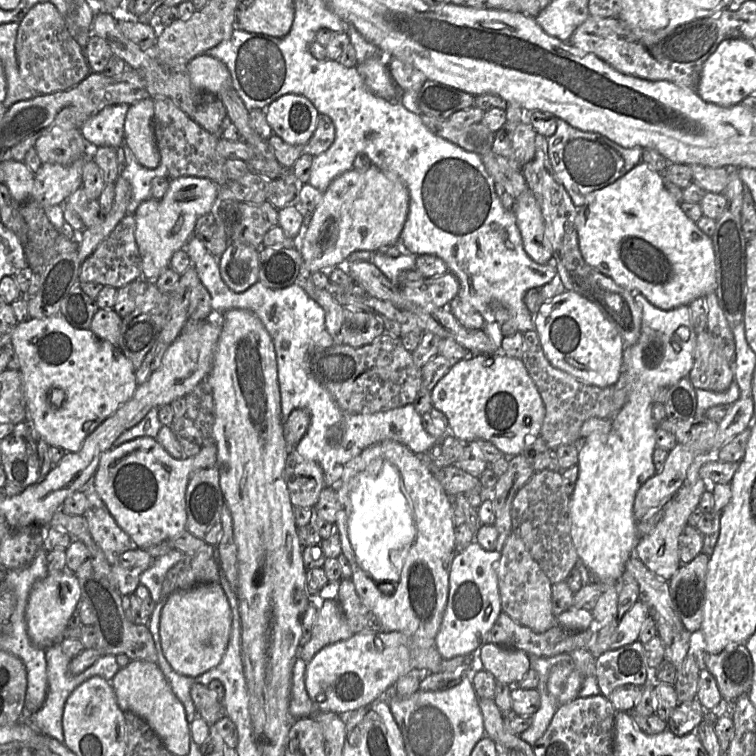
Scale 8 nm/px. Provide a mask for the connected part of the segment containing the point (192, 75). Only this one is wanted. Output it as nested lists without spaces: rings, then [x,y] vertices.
[[[201,54],[187,65],[187,73],[194,88],[218,96],[232,89],[227,66],[219,59]]]

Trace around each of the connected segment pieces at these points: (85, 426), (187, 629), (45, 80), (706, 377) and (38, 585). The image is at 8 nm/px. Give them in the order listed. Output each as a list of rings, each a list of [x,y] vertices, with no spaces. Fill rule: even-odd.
[[[60,314],[45,319],[30,318],[25,322],[18,322],[10,344],[20,362],[27,421],[34,432],[49,446],[61,447],[67,453],[78,452],[87,436],[127,402],[138,386],[135,369],[117,347],[99,339],[90,329],[73,327]],[[54,388],[60,388],[65,393],[64,401],[60,406],[53,406],[50,403],[49,394]]]
[[[219,583],[175,591],[167,598],[160,615],[159,634],[164,656],[179,674],[200,676],[221,662],[228,648],[231,627],[232,611]]]
[[[51,2],[34,5],[19,22],[15,53],[21,78],[39,94],[68,90],[90,72],[81,46],[68,31],[63,15]]]
[[[707,330],[696,334],[693,367],[688,379],[696,389],[726,391],[734,381],[730,362]]]
[[[53,572],[37,581],[30,592],[26,608],[27,631],[31,641],[43,649],[61,643],[69,618],[80,599],[81,589],[73,572]]]

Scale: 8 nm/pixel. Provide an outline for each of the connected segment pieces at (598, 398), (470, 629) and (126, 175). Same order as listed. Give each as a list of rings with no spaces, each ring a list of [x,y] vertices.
[[[535,329],[523,333],[522,355],[520,358],[533,380],[545,407],[545,417],[540,435],[547,446],[556,449],[562,445],[580,447],[580,429],[589,418],[613,419],[619,410],[614,409],[613,385],[598,387],[586,385],[567,372],[551,365]]]
[[[476,541],[456,553],[449,574],[446,607],[435,637],[435,647],[444,660],[471,654],[487,642],[488,632],[502,613],[496,572],[500,557],[500,552],[487,551]]]
[[[126,145],[119,147],[124,149],[126,161],[122,177],[127,180],[131,186],[131,198],[126,208],[127,214],[133,214],[141,203],[151,197],[151,181],[155,177],[168,178],[166,166],[159,165],[157,168],[149,169],[140,165],[133,152]]]

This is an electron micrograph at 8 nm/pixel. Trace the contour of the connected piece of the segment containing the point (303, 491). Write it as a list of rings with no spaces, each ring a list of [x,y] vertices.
[[[290,451],[284,473],[292,505],[294,507],[313,508],[319,499],[320,492],[327,487],[320,465],[303,458],[294,451]]]

